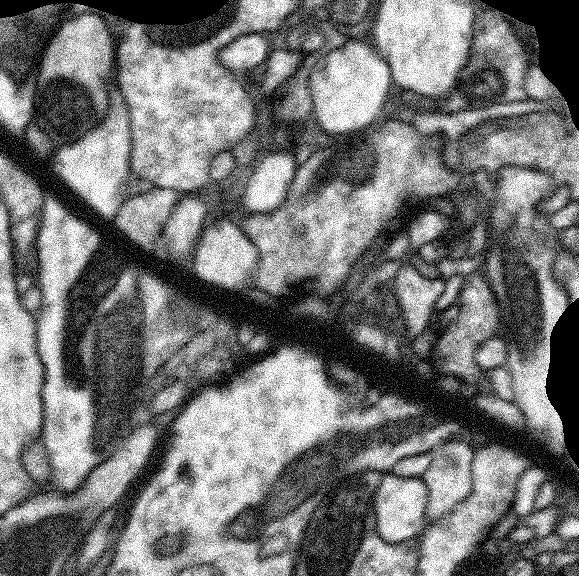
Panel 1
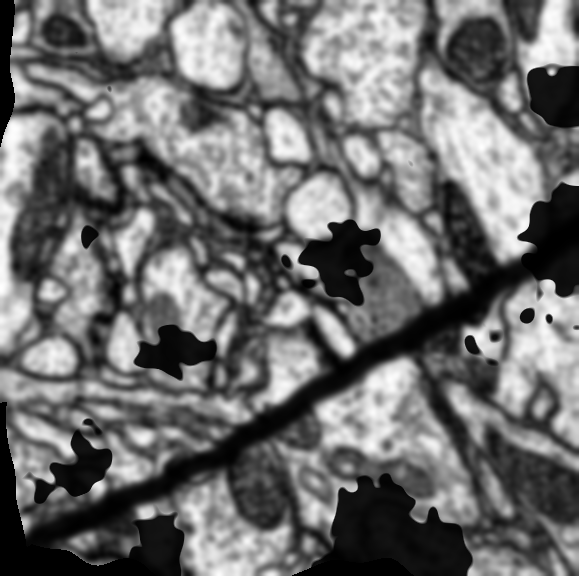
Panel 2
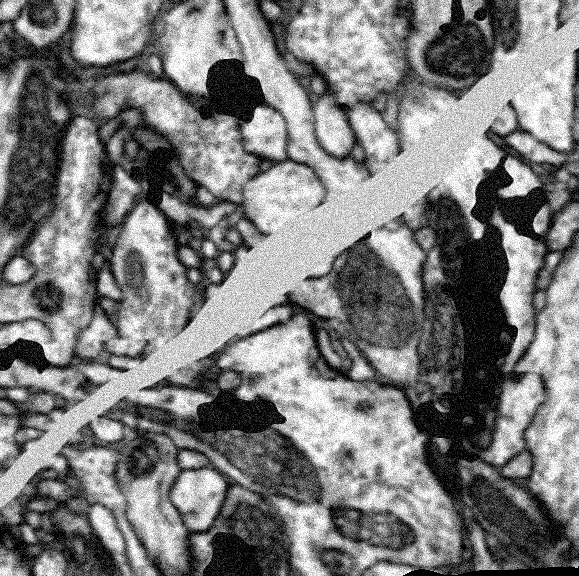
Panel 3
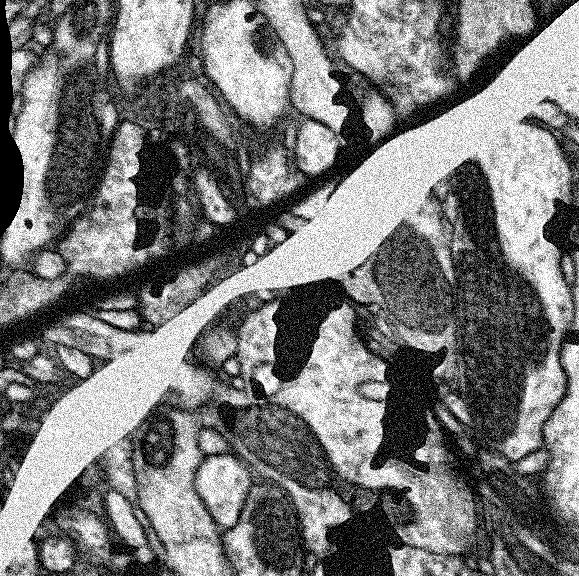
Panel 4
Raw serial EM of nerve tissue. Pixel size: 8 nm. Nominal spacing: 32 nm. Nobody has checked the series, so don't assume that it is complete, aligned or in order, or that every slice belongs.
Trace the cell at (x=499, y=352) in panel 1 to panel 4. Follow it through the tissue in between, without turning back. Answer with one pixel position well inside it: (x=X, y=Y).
(x=48, y=263)

